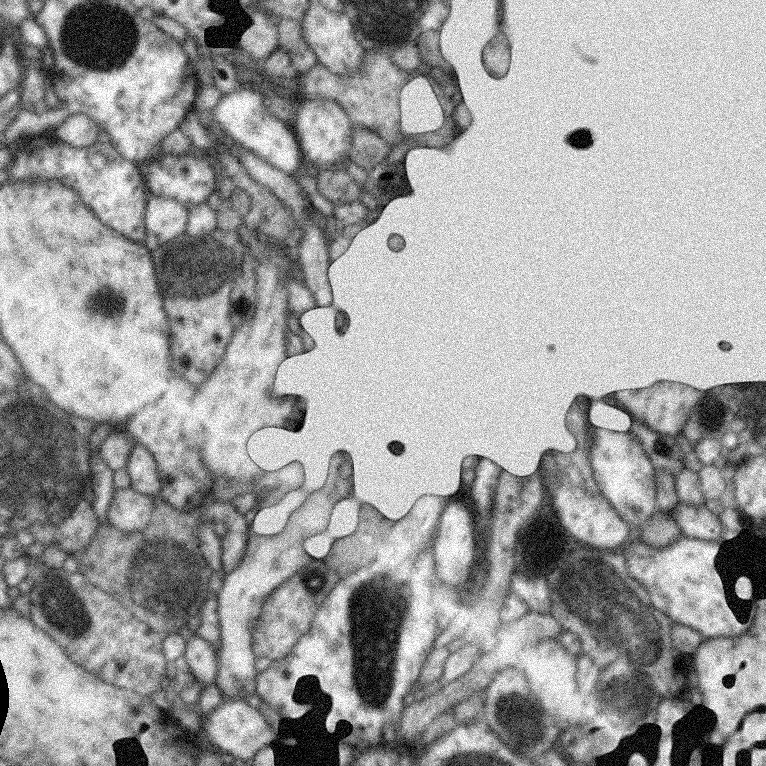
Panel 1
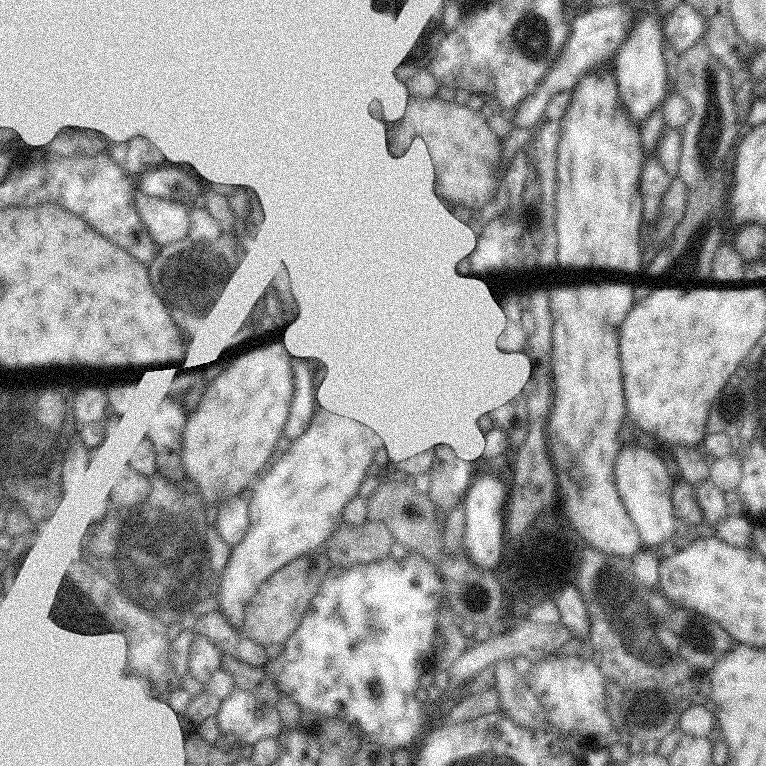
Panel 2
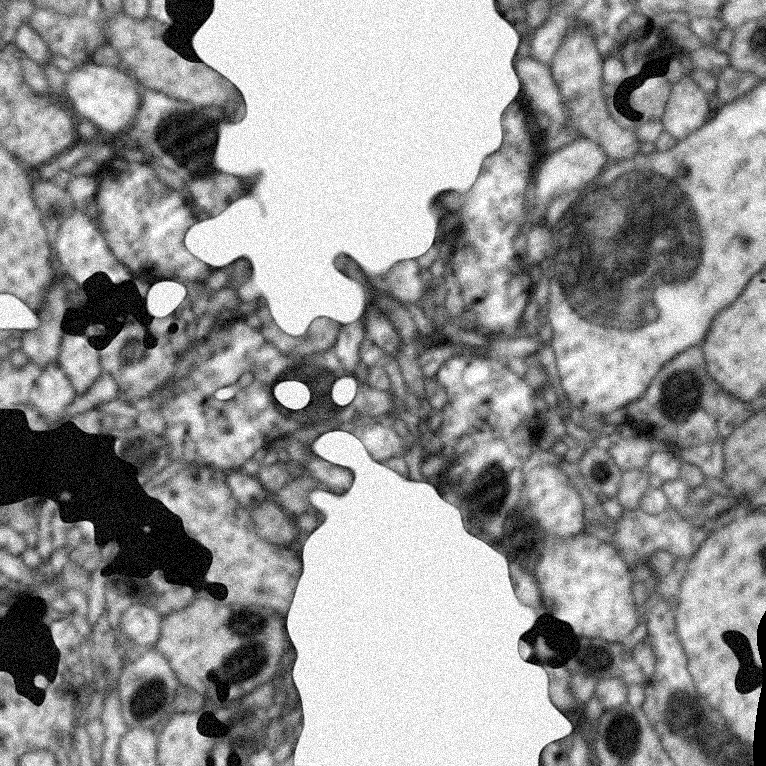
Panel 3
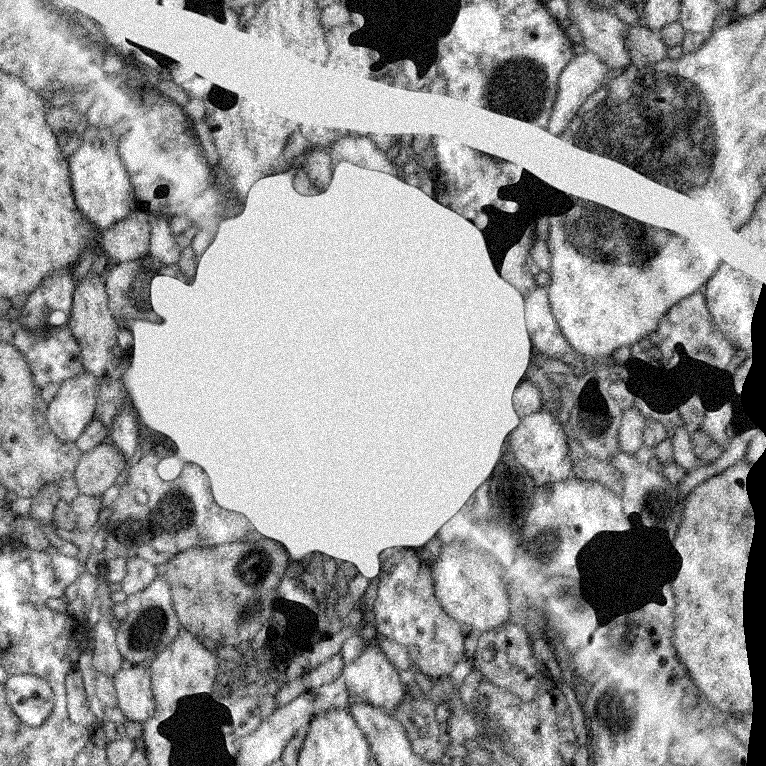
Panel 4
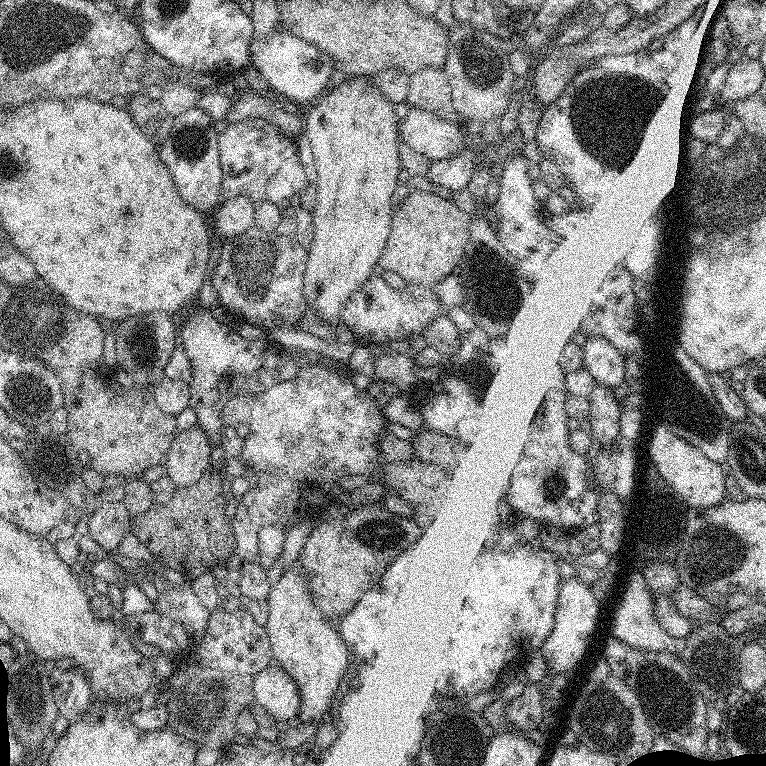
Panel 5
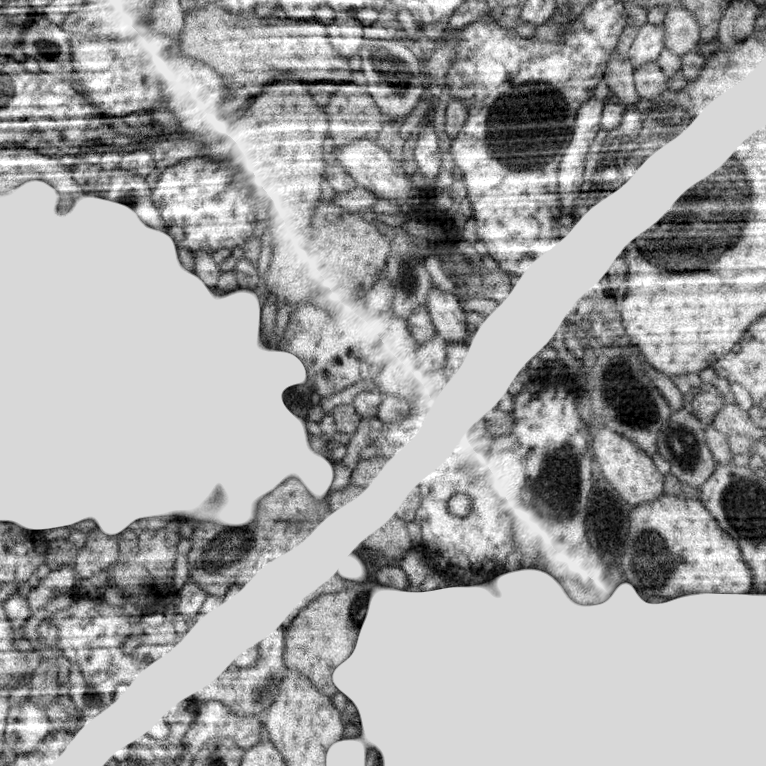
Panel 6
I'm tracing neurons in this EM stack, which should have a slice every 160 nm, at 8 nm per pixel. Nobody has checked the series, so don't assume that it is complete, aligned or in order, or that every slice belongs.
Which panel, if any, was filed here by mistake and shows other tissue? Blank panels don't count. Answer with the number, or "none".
none

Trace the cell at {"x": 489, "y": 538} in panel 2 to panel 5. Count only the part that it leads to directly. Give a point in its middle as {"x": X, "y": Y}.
{"x": 577, "y": 619}

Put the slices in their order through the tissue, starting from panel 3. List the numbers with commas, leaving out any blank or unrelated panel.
3, 4, 6, 5, 1, 2

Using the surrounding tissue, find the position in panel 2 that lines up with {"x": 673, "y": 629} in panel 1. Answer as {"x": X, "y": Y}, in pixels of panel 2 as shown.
{"x": 689, "y": 633}

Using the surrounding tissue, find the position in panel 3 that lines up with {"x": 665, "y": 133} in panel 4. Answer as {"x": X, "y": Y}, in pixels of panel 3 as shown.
{"x": 647, "y": 231}

